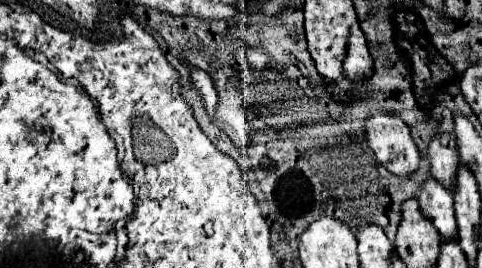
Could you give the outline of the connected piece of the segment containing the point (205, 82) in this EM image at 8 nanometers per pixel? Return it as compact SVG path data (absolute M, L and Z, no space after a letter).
M193 69L191 71L191 79L195 83L195 87L199 89L203 101L205 101L205 109L209 115L215 113L215 107L217 107L217 93L215 93L215 87L213 87L213 81L211 77L205 73L205 71L199 71L199 69Z

